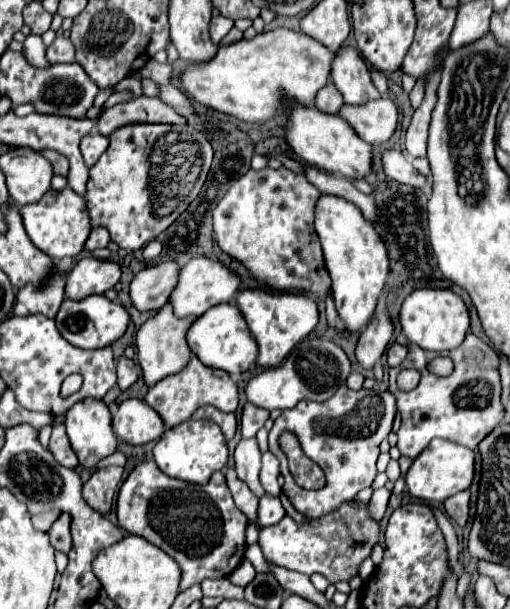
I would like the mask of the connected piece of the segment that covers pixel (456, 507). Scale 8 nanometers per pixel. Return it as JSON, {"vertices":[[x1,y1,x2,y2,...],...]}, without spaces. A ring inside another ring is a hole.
{"vertices":[[461,491,461,493,457,493,445,501,447,515,461,527,469,519,469,501,471,501,471,491]]}

